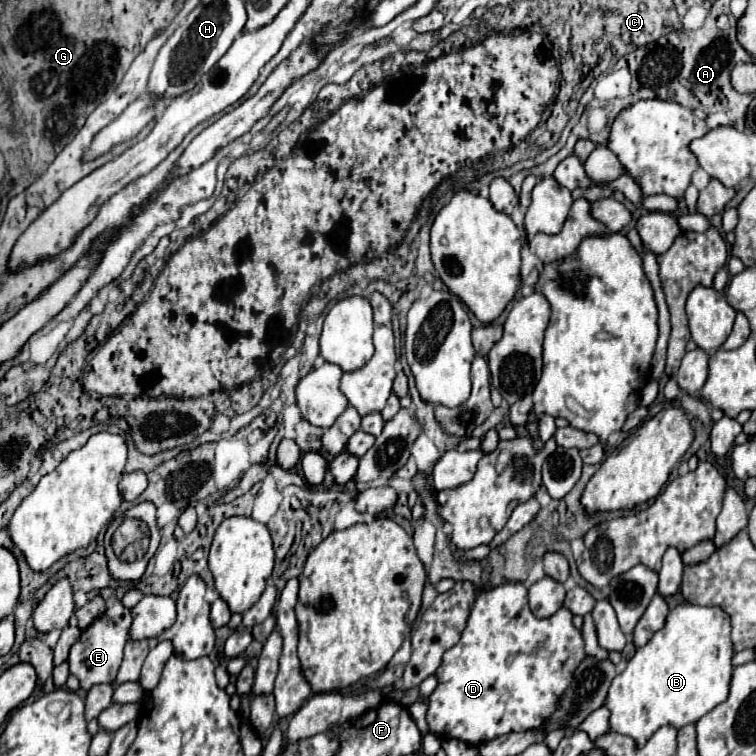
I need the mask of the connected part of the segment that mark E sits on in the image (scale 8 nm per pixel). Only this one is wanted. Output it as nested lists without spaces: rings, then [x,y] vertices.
[[[116,601],[112,607],[108,607],[102,613],[102,617],[98,617],[94,621],[94,625],[90,625],[90,629],[82,631],[80,639],[72,645],[70,657],[68,657],[70,673],[78,677],[82,689],[88,691],[92,685],[116,681],[116,673],[118,673],[120,663],[122,663],[122,651],[124,651],[124,645],[128,639],[130,623],[132,623],[130,609],[126,609],[120,601]]]

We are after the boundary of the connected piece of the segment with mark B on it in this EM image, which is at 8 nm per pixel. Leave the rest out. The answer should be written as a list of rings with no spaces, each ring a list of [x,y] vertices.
[[[678,605],[668,613],[666,627],[656,631],[654,637],[636,651],[628,661],[626,669],[614,677],[606,707],[610,709],[610,729],[628,735],[636,741],[638,747],[646,745],[652,733],[658,727],[672,725],[676,729],[696,723],[702,715],[712,711],[718,703],[726,701],[730,677],[732,677],[732,641],[730,641],[730,617],[722,607],[704,607],[704,605]]]

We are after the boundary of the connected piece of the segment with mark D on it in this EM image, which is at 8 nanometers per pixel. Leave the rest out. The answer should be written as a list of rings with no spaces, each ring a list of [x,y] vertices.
[[[504,583],[486,589],[472,607],[462,639],[444,653],[442,665],[436,669],[438,687],[428,699],[428,727],[438,737],[460,739],[470,745],[480,745],[512,731],[540,729],[558,709],[584,657],[582,633],[574,627],[568,609],[560,609],[550,619],[538,619],[528,607],[526,587],[522,583]]]

